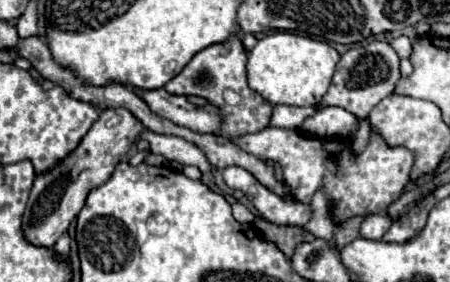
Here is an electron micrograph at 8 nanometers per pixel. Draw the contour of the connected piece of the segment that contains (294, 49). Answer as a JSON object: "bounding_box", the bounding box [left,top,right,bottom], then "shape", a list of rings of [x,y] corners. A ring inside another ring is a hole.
{"bounding_box":[247,32,339,106],"shape":[[[275,32],[257,42],[249,52],[247,76],[249,86],[259,92],[267,102],[291,104],[291,106],[315,106],[327,92],[339,52],[327,42],[299,36],[291,32]]]}

